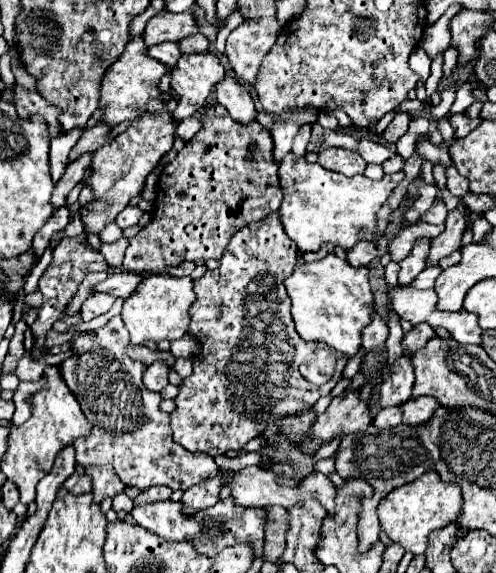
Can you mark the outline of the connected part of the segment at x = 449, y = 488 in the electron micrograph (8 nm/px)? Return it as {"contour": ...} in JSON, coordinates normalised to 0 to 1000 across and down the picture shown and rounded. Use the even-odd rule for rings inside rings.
{"contour":[[[867,818],[839,839],[794,853],[774,874],[762,881],[762,906],[770,916],[770,927],[794,944],[806,948],[819,962],[843,969],[855,965],[863,955],[863,934],[875,923],[887,923],[911,909],[923,906],[927,899],[927,850],[919,843],[895,843],[887,829]]]}

